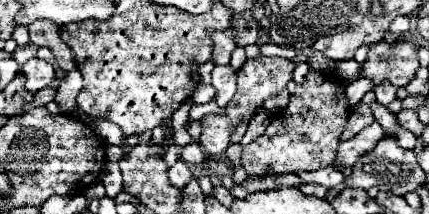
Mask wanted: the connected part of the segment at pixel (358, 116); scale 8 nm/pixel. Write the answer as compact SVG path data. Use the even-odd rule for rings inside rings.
M359 103L351 109L351 115L349 115L349 123L347 123L347 129L345 133L341 135L341 139L351 139L355 137L359 131L363 131L367 125L371 125L373 121L373 113L371 113L371 107L365 105L365 103Z

